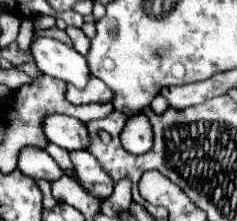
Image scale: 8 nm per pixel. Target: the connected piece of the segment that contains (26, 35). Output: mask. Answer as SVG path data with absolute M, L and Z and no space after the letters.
M24 19L24 21L30 22L22 22L20 24L20 29L16 42L23 52L28 52L33 38L34 25L33 22L31 22L32 21L31 19Z

